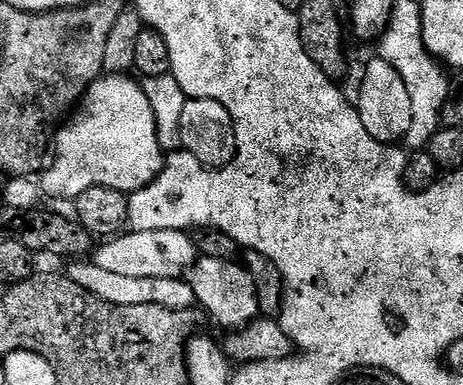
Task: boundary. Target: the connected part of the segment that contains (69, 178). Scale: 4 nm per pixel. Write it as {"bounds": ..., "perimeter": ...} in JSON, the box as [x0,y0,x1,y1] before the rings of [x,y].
{"bounds":[38,75,166,199],"perimeter":[[[102,75],[84,92],[75,112],[55,130],[54,152],[38,184],[47,196],[68,199],[90,187],[110,187],[131,195],[160,176],[166,165],[164,157],[143,84],[132,75]]]}

